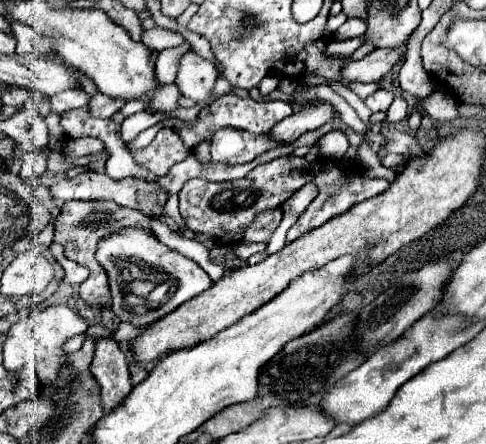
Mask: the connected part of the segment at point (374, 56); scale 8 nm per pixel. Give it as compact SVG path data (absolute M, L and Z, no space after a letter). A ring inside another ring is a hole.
M404 42L400 48L376 48L370 52L366 58L350 62L344 66L344 78L350 82L378 82L396 66L402 56L406 54L406 44Z

